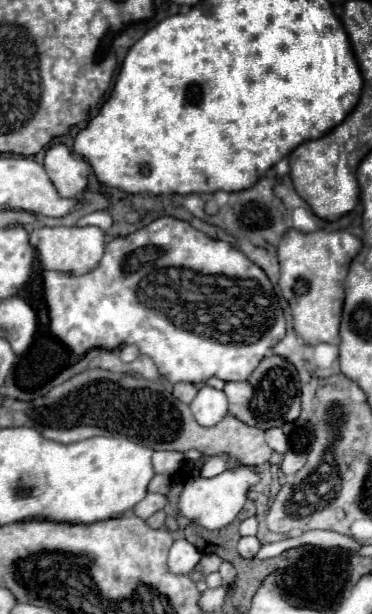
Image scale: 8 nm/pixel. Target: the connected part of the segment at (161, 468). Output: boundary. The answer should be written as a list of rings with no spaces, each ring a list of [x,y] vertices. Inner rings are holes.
[[[154,452],[152,464],[156,474],[172,476],[182,468],[182,454],[180,452]]]

